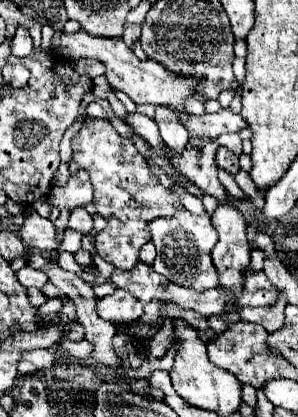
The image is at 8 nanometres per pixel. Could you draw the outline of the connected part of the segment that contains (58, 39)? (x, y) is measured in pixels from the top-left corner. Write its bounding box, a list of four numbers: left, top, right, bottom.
[52,29,200,113]

